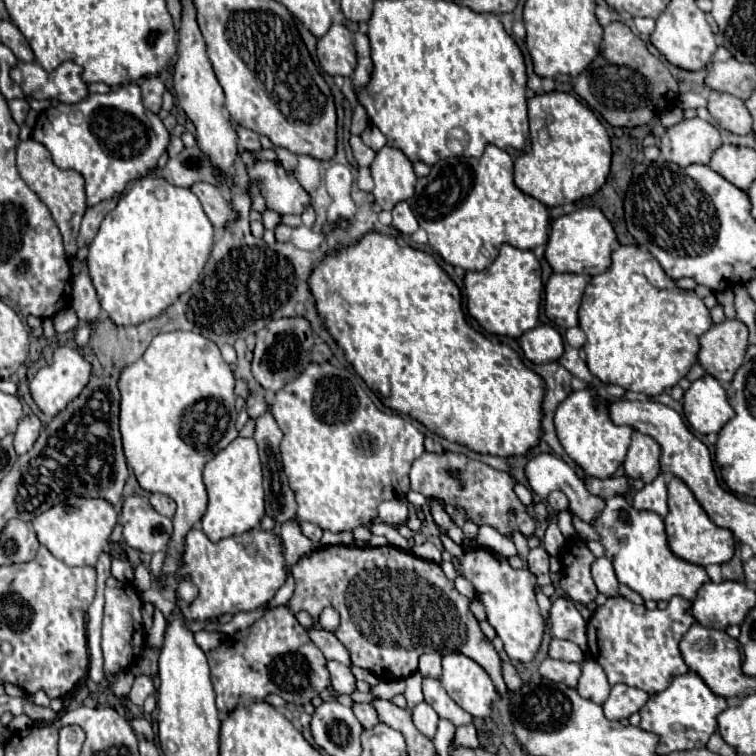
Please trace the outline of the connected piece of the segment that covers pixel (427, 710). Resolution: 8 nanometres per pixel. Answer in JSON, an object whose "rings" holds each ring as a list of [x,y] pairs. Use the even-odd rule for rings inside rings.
{"rings":[[[426,701],[418,703],[412,709],[412,719],[414,719],[414,725],[418,727],[420,733],[434,739],[434,733],[436,733],[436,727],[438,727],[438,713]]]}

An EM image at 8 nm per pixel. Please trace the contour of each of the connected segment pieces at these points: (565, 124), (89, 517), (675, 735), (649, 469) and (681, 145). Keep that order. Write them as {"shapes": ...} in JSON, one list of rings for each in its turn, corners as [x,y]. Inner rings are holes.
{"shapes":[[[[562,91],[542,93],[528,99],[530,121],[530,155],[514,161],[514,183],[526,195],[548,207],[578,201],[596,193],[610,173],[612,145],[604,125],[576,97]]],[[[72,497],[40,513],[34,521],[34,531],[38,535],[38,541],[44,547],[48,547],[48,551],[56,559],[64,561],[70,567],[84,567],[84,565],[96,565],[116,523],[118,523],[118,513],[110,501]]],[[[690,671],[686,675],[676,677],[668,689],[648,699],[648,703],[640,709],[640,717],[642,717],[640,727],[644,731],[652,731],[660,735],[658,755],[668,755],[672,751],[684,751],[684,749],[698,749],[698,747],[706,747],[710,735],[716,733],[718,729],[716,717],[726,709],[728,709],[726,699],[714,695],[710,687],[702,681],[702,677]]],[[[634,431],[624,471],[630,479],[642,479],[644,483],[654,481],[656,475],[660,475],[660,445],[652,437]]],[[[694,117],[666,129],[660,139],[662,157],[680,167],[692,163],[710,163],[712,153],[722,145],[720,131],[708,121]]]]}

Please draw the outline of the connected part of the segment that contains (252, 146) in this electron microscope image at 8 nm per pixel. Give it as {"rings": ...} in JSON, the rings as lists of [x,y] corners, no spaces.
{"rings":[[[236,125],[236,133],[238,133],[238,141],[240,145],[246,149],[246,151],[260,151],[262,149],[262,143],[260,143],[260,135],[254,133],[254,131],[248,131],[240,125]]]}

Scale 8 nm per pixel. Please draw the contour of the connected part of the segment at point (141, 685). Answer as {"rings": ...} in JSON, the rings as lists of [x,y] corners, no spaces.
{"rings":[[[140,675],[140,677],[136,677],[128,699],[130,699],[134,705],[144,705],[146,697],[152,695],[152,693],[154,693],[154,683],[152,683],[152,679],[146,677],[146,675]]]}

